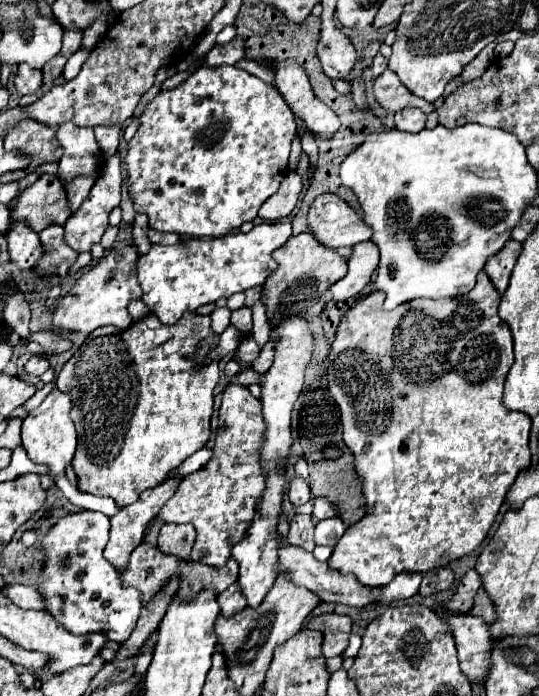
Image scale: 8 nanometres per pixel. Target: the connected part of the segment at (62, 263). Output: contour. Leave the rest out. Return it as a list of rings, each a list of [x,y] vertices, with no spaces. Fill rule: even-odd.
[[[47,226],[39,236],[45,254],[41,256],[37,266],[33,266],[29,272],[35,274],[35,280],[45,280],[45,282],[49,282],[49,272],[51,278],[67,276],[69,268],[75,264],[79,254],[65,242],[63,226]]]

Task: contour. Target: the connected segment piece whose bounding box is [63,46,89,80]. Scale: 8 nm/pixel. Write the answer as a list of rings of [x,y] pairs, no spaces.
[[[81,46],[75,54],[69,56],[69,60],[67,60],[67,64],[65,64],[65,70],[63,70],[65,80],[71,80],[71,78],[75,78],[75,76],[79,74],[79,70],[81,70],[83,62],[87,60],[87,56],[89,56],[89,50],[85,50],[83,46]]]

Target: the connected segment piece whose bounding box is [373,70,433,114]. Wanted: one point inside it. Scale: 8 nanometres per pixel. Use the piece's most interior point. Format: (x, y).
(390, 93)

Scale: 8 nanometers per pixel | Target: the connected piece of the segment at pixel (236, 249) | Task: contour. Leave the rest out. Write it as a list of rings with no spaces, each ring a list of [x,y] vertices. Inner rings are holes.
[[[261,222],[247,234],[235,232],[209,240],[183,238],[173,246],[151,244],[149,252],[137,260],[137,280],[143,290],[141,300],[163,324],[175,324],[185,312],[195,312],[203,304],[261,286],[277,266],[271,252],[281,248],[289,236],[291,224]]]

